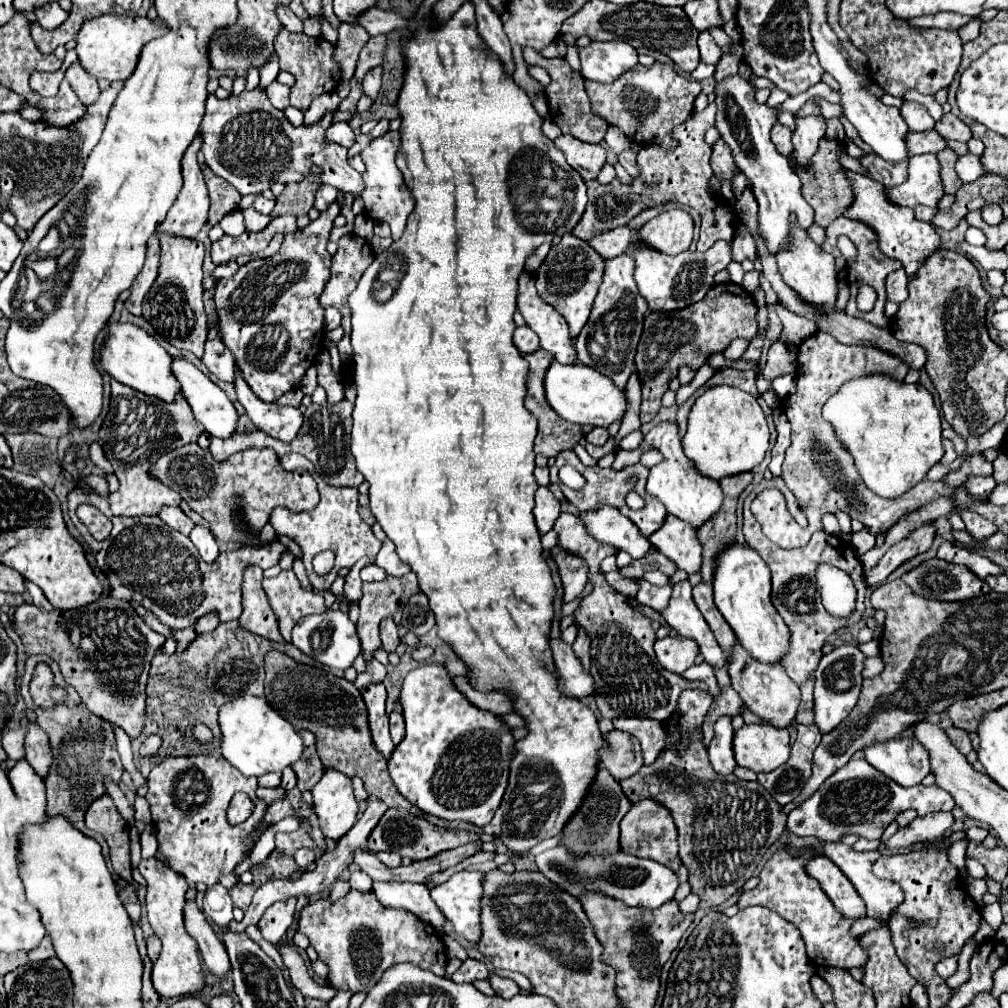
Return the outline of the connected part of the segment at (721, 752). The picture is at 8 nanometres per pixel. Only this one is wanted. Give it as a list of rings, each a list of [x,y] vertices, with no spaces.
[[[721,716],[715,722],[715,736],[711,744],[707,746],[709,752],[709,762],[717,774],[731,774],[737,766],[733,758],[733,726],[729,716]]]

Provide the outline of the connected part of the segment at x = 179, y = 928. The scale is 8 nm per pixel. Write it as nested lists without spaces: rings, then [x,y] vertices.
[[[157,858],[141,860],[139,870],[143,878],[147,880],[147,914],[149,914],[149,924],[155,936],[161,940],[161,956],[153,964],[151,970],[151,982],[153,988],[161,998],[175,998],[175,996],[189,996],[195,992],[201,992],[205,988],[205,974],[203,966],[199,960],[197,952],[197,942],[187,934],[183,926],[183,904],[185,904],[185,892],[187,892],[187,882],[181,878],[177,872],[171,868],[163,866]]]

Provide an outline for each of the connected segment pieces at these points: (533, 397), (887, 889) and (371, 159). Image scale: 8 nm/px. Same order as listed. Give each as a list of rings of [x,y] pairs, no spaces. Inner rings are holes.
[[[537,350],[537,352],[531,352],[531,354],[523,354],[523,358],[531,364],[529,374],[527,374],[525,408],[539,420],[539,434],[537,434],[537,440],[535,440],[535,452],[551,458],[551,456],[557,456],[565,448],[573,448],[585,436],[583,434],[583,426],[569,424],[567,420],[561,420],[557,416],[557,412],[553,412],[553,408],[549,408],[549,402],[545,400],[545,394],[543,394],[545,392],[545,386],[543,386],[545,368],[549,368],[549,364],[553,362],[553,356],[549,356],[549,352],[545,352],[545,350]]]
[[[825,842],[823,844],[823,852],[827,858],[831,858],[839,868],[841,872],[851,880],[851,884],[855,886],[855,890],[859,892],[859,896],[865,900],[865,906],[867,906],[867,916],[869,918],[875,918],[875,920],[881,920],[881,922],[887,922],[889,916],[897,910],[897,906],[901,904],[903,900],[903,892],[901,892],[901,886],[895,884],[895,882],[889,882],[889,880],[883,880],[883,878],[877,878],[871,870],[873,862],[877,862],[879,858],[883,856],[895,856],[895,854],[909,854],[911,852],[911,846],[907,848],[885,848],[885,850],[869,850],[869,852],[857,852],[853,850],[853,846],[847,846],[847,844],[841,844],[841,842]]]
[[[387,132],[385,136],[381,138],[375,138],[363,152],[361,152],[361,158],[367,166],[367,172],[363,174],[363,180],[365,180],[365,192],[361,194],[363,202],[365,202],[365,214],[373,220],[381,220],[381,222],[387,222],[391,226],[391,238],[393,240],[399,240],[403,230],[405,230],[405,222],[407,222],[407,216],[413,212],[415,208],[415,202],[413,202],[413,196],[407,188],[407,184],[403,182],[403,176],[401,176],[401,170],[397,168],[395,164],[395,156],[397,156],[397,148],[401,146],[401,134],[399,132]]]

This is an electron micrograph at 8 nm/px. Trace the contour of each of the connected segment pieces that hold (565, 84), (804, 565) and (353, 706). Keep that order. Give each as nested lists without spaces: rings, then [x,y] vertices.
[[[523,48],[523,58],[529,62],[529,64],[537,64],[541,68],[545,68],[551,76],[551,82],[549,86],[545,88],[545,96],[547,96],[547,106],[549,106],[549,118],[565,132],[565,134],[571,134],[573,138],[581,140],[581,142],[593,142],[593,144],[599,144],[607,132],[607,126],[605,120],[601,120],[601,116],[597,116],[593,110],[591,110],[591,102],[589,102],[589,96],[585,92],[585,86],[583,86],[583,76],[579,72],[573,72],[571,66],[563,60],[563,58],[553,58],[553,60],[547,60],[543,58],[541,54],[537,54],[533,48]]]
[[[771,478],[771,480],[763,480],[759,486],[755,486],[755,490],[747,496],[745,500],[745,508],[743,508],[743,536],[745,536],[745,542],[747,546],[751,546],[753,550],[757,550],[757,554],[765,560],[765,564],[769,564],[769,570],[771,570],[771,578],[773,578],[773,606],[777,608],[777,612],[783,616],[785,624],[789,626],[791,630],[791,648],[789,648],[789,654],[785,654],[783,658],[783,668],[785,672],[789,674],[789,678],[795,682],[795,684],[803,684],[807,680],[807,676],[817,668],[819,664],[819,658],[821,658],[821,648],[825,644],[825,640],[829,636],[833,636],[839,628],[843,626],[849,626],[849,622],[839,622],[839,618],[831,616],[823,604],[821,604],[821,594],[819,594],[819,588],[817,588],[817,580],[815,580],[815,570],[821,562],[829,562],[841,570],[845,570],[855,588],[857,588],[857,606],[855,606],[855,612],[849,616],[851,624],[857,624],[865,612],[865,606],[863,606],[863,596],[865,596],[865,586],[863,586],[863,568],[861,568],[861,562],[857,560],[857,556],[853,554],[853,548],[851,544],[847,544],[845,540],[841,538],[835,538],[831,534],[827,534],[825,530],[819,530],[811,536],[809,544],[801,546],[801,548],[793,548],[793,550],[783,550],[779,548],[777,544],[773,544],[769,538],[767,538],[763,532],[761,532],[761,524],[755,520],[755,516],[751,514],[749,506],[755,498],[755,494],[767,490],[767,488],[777,488],[781,490],[781,494],[785,496],[787,500],[787,508],[797,523],[802,523],[803,512],[797,508],[795,504],[795,498],[791,494],[791,490],[785,486],[785,482],[781,478]]]
[[[269,650],[265,654],[265,672],[267,672],[265,674],[267,702],[281,716],[285,716],[285,720],[289,720],[297,730],[309,730],[315,734],[317,752],[319,752],[319,758],[325,766],[333,764],[333,768],[337,768],[339,772],[345,772],[345,776],[349,776],[349,778],[359,776],[365,782],[367,794],[383,800],[391,808],[403,808],[414,816],[425,818],[431,824],[439,827],[463,828],[480,833],[479,838],[485,843],[494,840],[493,836],[485,834],[481,828],[479,829],[473,824],[458,821],[449,822],[421,811],[413,804],[409,804],[397,792],[397,788],[393,788],[393,780],[389,780],[387,762],[377,752],[377,748],[373,746],[373,740],[371,740],[365,702],[353,682],[347,682],[345,678],[339,678],[331,672],[323,672],[321,668],[301,664],[301,662],[285,656],[279,650]]]

